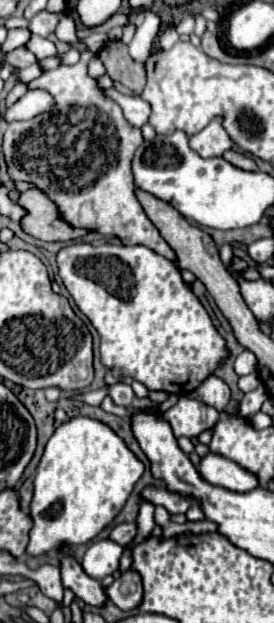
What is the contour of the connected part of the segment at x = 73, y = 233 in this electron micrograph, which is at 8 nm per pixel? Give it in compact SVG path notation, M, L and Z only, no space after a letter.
M29 188L29 190L21 192L17 204L25 210L25 216L19 222L23 232L37 238L37 240L65 242L65 240L73 240L73 238L87 234L87 230L75 230L75 228L67 226L57 216L55 204L41 190Z

